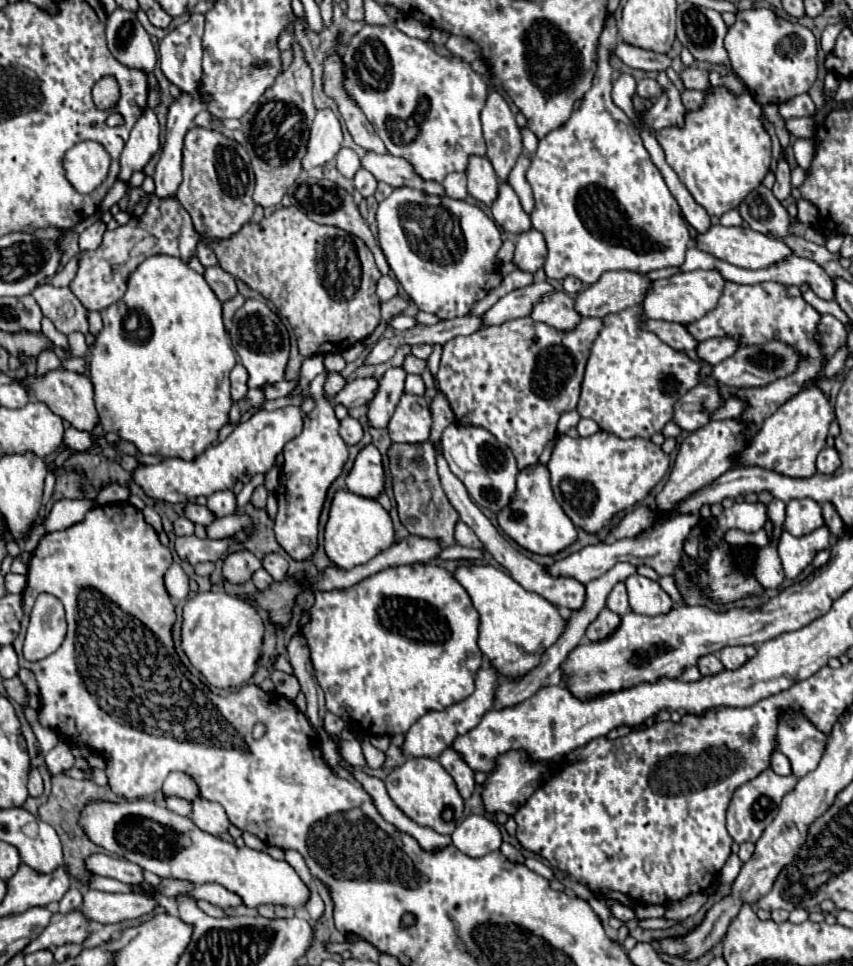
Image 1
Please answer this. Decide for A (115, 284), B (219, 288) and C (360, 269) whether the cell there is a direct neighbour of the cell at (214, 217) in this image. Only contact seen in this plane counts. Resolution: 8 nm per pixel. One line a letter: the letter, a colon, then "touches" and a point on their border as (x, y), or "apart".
A: touches (189, 215)
B: apart
C: touches (227, 236)

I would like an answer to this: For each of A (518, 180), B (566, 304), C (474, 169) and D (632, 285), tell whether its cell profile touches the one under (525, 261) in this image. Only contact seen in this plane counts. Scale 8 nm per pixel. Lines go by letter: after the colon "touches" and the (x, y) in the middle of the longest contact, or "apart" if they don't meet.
A: apart
B: apart
C: apart
D: apart

